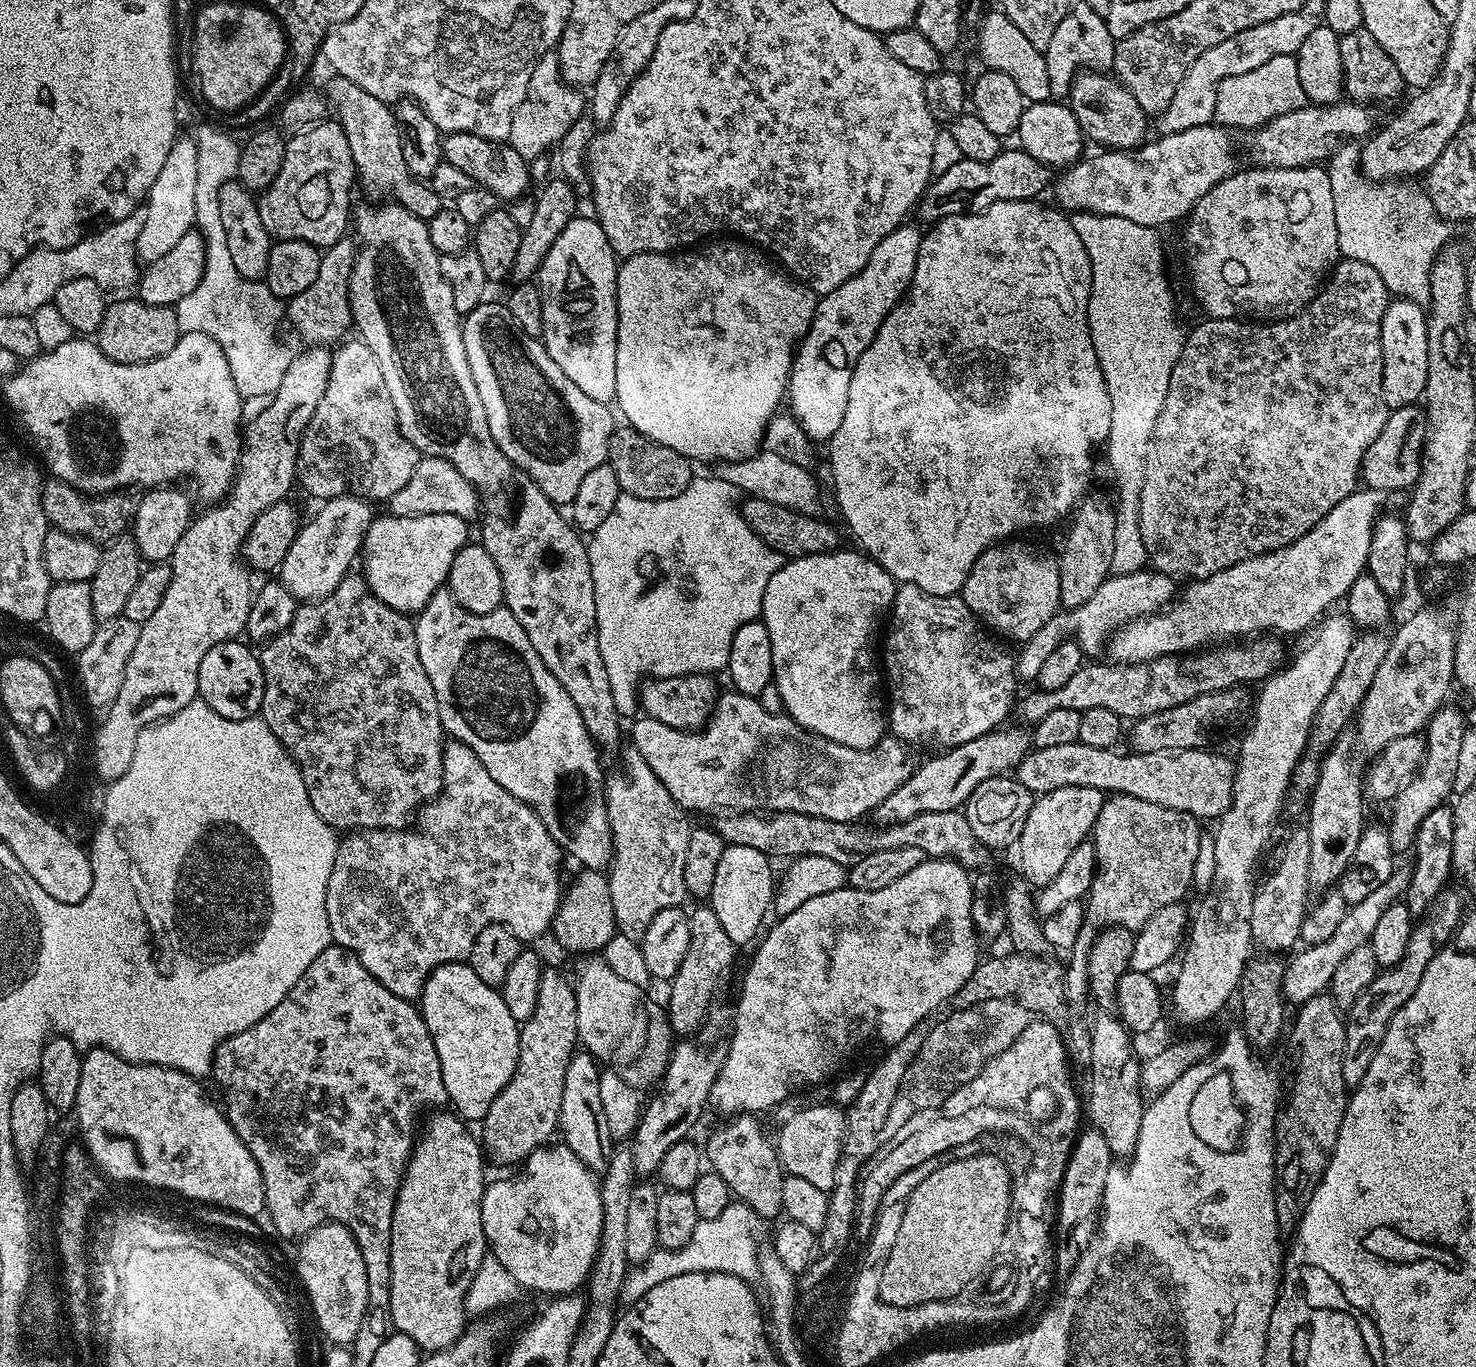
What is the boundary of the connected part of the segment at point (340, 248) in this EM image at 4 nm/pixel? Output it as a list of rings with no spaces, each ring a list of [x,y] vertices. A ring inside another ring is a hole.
[[[342,238],[337,244],[323,249],[318,266],[318,278],[314,278],[312,285],[306,286],[306,290],[302,290],[302,294],[287,301],[287,319],[290,324],[292,320],[297,334],[305,340],[303,342],[305,345],[335,345],[337,342],[343,341],[353,327],[352,311],[348,301],[348,279],[352,273],[352,263],[356,261],[356,248],[353,241],[349,240]]]

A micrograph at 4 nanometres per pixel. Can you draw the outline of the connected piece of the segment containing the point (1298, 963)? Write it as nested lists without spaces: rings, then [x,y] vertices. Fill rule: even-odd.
[[[1393,867],[1390,878],[1386,878],[1386,882],[1382,886],[1377,886],[1371,894],[1366,894],[1366,898],[1362,898],[1362,902],[1349,907],[1346,918],[1342,918],[1338,931],[1333,936],[1326,938],[1326,942],[1321,944],[1309,944],[1301,947],[1295,953],[1297,956],[1293,958],[1292,962],[1290,960],[1284,969],[1282,991],[1285,1001],[1289,1005],[1299,1006],[1318,994],[1328,992],[1334,978],[1334,970],[1338,970],[1342,958],[1346,958],[1346,954],[1350,954],[1353,950],[1372,943],[1372,935],[1378,926],[1378,918],[1382,918],[1382,914],[1386,910],[1390,910],[1390,906],[1401,903],[1405,899],[1411,881],[1411,867]]]

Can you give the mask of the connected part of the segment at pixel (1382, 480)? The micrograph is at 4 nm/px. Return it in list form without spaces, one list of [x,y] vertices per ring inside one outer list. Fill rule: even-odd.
[[[1420,406],[1393,408],[1382,426],[1382,434],[1370,444],[1364,455],[1362,480],[1371,491],[1391,494],[1400,492],[1404,487],[1416,485],[1420,477],[1420,461],[1424,458],[1424,440],[1428,437],[1428,418]],[[1408,436],[1408,440],[1406,437]]]

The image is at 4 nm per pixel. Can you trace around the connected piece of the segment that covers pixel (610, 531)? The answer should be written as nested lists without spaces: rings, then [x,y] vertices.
[[[697,475],[691,482],[690,486],[686,486],[686,490],[682,490],[682,494],[678,494],[678,498],[666,498],[665,500],[643,500],[642,498],[634,498],[633,496],[626,496],[621,494],[618,502],[614,502],[614,510],[610,510],[610,515],[606,518],[606,522],[602,522],[602,526],[598,526],[598,530],[591,533],[590,539],[587,541],[588,557],[590,558],[590,574],[594,578],[594,606],[596,607],[596,629],[598,630],[598,650],[602,654],[602,666],[606,666],[606,678],[610,678],[610,690],[614,693],[614,706],[618,706],[621,717],[628,718],[632,711],[637,711],[638,708],[638,689],[641,687],[643,678],[655,678],[661,680],[662,678],[670,678],[671,676],[703,676],[705,674],[723,673],[728,666],[728,659],[730,658],[730,642],[734,642],[734,634],[738,634],[738,626],[742,626],[746,622],[757,619],[760,616],[760,607],[764,601],[766,594],[766,582],[770,582],[770,578],[774,578],[774,574],[786,562],[785,557],[780,553],[772,551],[770,546],[766,546],[754,534],[754,530],[750,530],[750,526],[744,521],[743,511],[738,507],[738,501],[741,499],[742,493],[740,489],[736,488],[730,482],[713,478],[707,480],[706,477]]]

